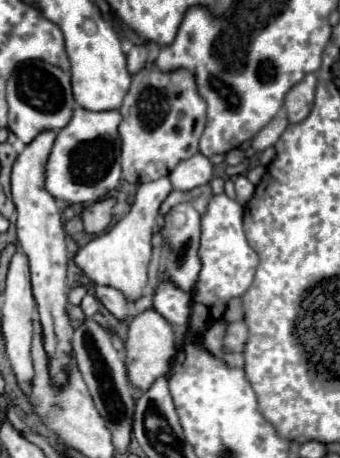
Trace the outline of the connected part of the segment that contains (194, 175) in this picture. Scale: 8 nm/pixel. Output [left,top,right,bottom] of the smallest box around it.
[169,153,213,191]

